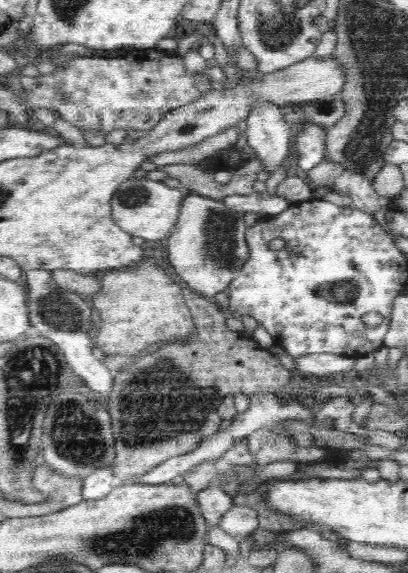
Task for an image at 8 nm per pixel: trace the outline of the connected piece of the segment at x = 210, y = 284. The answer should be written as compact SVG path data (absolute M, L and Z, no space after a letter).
M188 192L178 215L177 223L169 235L167 241L167 251L169 253L169 263L175 269L178 281L193 291L205 297L214 297L221 291L226 291L228 285L235 279L241 267L247 263L251 250L246 241L247 225L245 225L245 212L238 212L227 209L223 200L211 201L207 196Z

